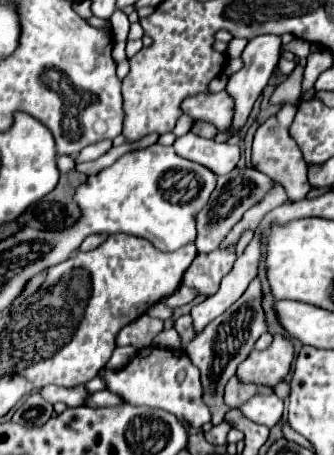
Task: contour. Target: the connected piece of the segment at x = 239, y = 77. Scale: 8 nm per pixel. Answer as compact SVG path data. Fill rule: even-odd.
M258 35L254 39L248 41L244 53L242 53L242 61L244 61L244 69L236 71L234 75L228 77L228 83L226 83L226 93L232 97L234 101L234 115L232 115L232 123L228 129L218 129L216 135L214 135L214 141L218 143L224 143L224 141L230 141L232 135L242 129L250 117L250 111L256 103L256 99L260 97L262 89L266 87L270 75L274 73L274 67L278 63L278 57L280 57L280 47L282 47L282 39L278 35Z

